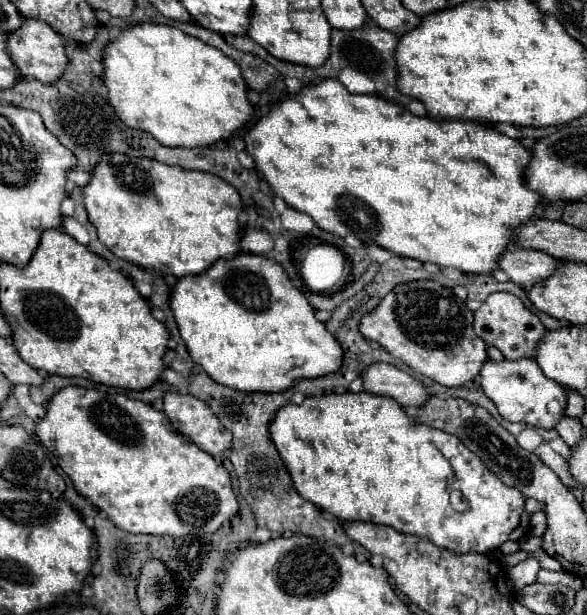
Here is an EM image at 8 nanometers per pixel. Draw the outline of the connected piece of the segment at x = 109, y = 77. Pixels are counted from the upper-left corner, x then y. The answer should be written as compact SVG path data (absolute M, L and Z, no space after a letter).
M136 25L120 31L120 35L104 51L104 85L108 87L108 103L116 115L132 129L150 133L166 147L210 147L230 139L254 115L248 99L248 85L240 67L220 49L182 33L170 25Z

